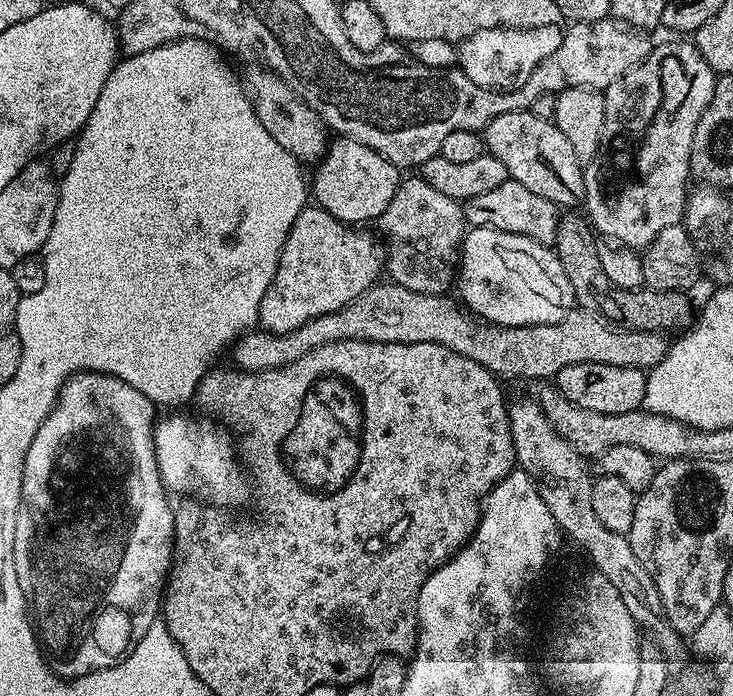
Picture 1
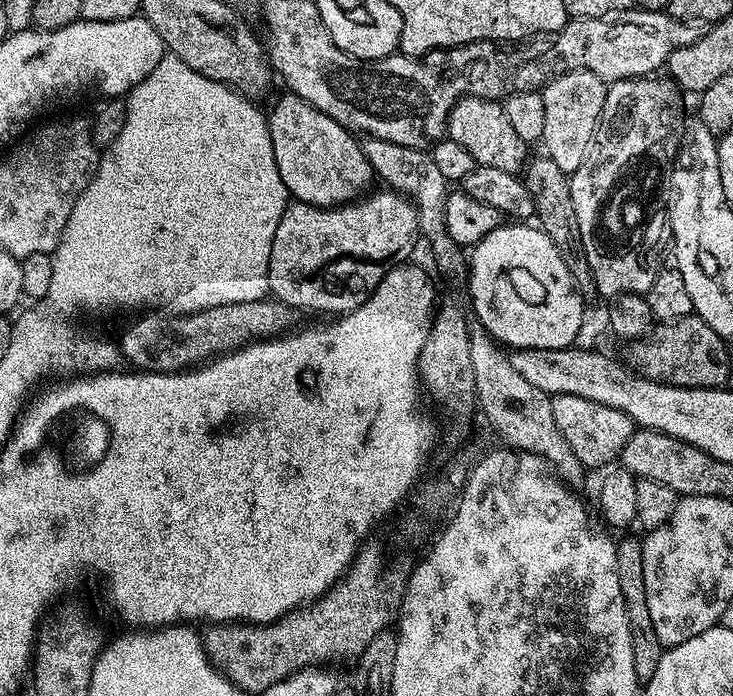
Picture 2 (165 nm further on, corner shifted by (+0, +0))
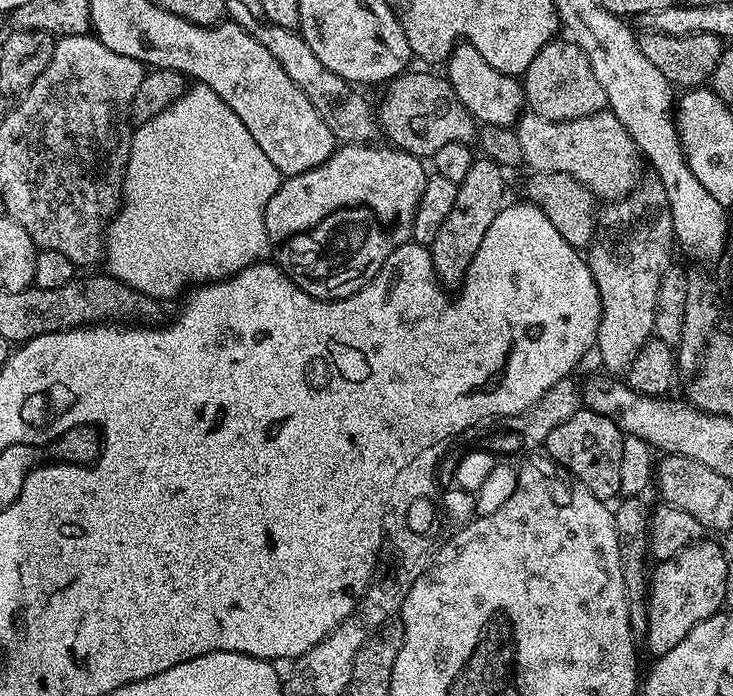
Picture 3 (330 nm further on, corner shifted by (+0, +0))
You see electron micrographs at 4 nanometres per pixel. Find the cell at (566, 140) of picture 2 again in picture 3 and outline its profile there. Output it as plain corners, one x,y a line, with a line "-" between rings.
553,38
538,54
522,77
524,98
527,107
547,120
573,120
586,118
608,108
606,90
602,90
586,54
571,39

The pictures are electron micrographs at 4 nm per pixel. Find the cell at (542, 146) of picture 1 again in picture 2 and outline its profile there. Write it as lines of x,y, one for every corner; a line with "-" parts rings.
479,94
462,96
450,110
446,136
447,139
458,142
458,146
465,148
469,154
474,154
477,165
481,168
519,173
525,167
526,143
510,124
504,105
499,99

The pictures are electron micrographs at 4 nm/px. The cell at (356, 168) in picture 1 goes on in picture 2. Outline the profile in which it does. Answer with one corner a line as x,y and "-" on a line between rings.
285,91
283,95
266,115
274,162
278,162
278,174
286,182
289,197
316,208
334,208
363,197
373,187
374,173
361,141
293,92

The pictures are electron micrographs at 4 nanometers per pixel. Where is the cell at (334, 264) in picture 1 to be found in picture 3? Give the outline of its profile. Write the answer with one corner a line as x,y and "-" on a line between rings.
372,142
344,144
337,147
332,156
326,158
326,162
322,162
322,166
314,166
314,170
306,170
297,176
281,179
274,198
270,198
270,202
266,206
264,221
266,222
268,243
273,261
277,267
283,269
288,276
296,281
297,286
302,290
306,290
306,294
317,296
320,300
341,300
350,294
354,294
362,286
369,284
380,273
382,266
387,263
388,259
395,256
398,246
407,245
412,237
414,214
417,212
418,202
422,198
422,190
426,179
425,161
421,157
411,156
409,152
401,152
399,148
393,146
376,147
380,146

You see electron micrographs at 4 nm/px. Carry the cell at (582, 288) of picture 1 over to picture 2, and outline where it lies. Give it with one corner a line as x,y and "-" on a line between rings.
537,154
536,157
527,161
522,172
522,179
531,192
536,203
535,219
540,220
540,228
548,235
550,243
556,247
555,255
570,270
572,280
577,286
581,297
589,298
597,295
596,284
592,280
592,271
584,257
584,247
580,241
578,230
578,218
574,214
573,199
570,196
569,173
558,170
558,166
548,156

